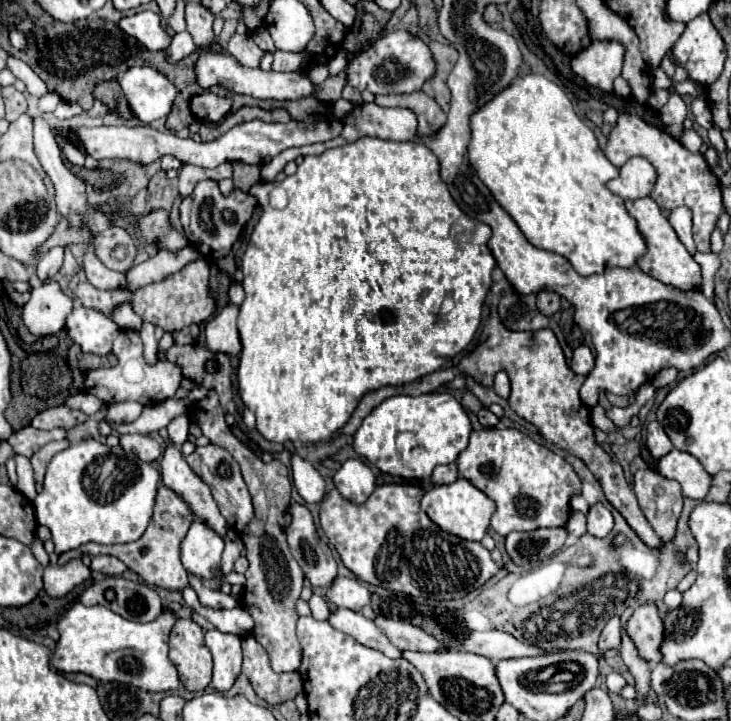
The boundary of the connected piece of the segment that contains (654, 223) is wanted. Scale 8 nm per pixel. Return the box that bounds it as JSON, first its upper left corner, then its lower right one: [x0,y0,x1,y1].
[625,198,703,290]

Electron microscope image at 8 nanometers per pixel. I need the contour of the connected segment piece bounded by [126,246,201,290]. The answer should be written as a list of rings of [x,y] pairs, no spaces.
[[[187,246],[183,248],[181,252],[173,254],[173,252],[167,252],[167,250],[159,250],[153,258],[149,258],[147,262],[139,264],[139,266],[133,266],[127,274],[129,290],[134,290],[139,287],[153,284],[163,280],[165,276],[173,274],[173,272],[179,272],[185,264],[189,264],[191,260],[199,258],[201,254],[195,252],[195,248]]]

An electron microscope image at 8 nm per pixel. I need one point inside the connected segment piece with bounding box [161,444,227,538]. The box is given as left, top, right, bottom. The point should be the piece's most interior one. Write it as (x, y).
(176, 475)

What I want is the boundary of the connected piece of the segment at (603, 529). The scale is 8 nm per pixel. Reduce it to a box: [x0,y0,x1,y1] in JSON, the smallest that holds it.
[587,504,613,538]

